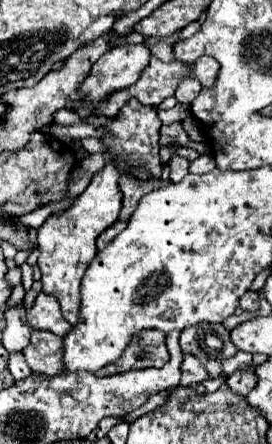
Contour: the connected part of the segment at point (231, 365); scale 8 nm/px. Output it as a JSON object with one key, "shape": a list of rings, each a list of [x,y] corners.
{"shape":[[[239,350],[233,358],[229,358],[229,360],[223,364],[223,372],[225,372],[227,376],[235,374],[237,370],[253,370],[253,356]]]}

